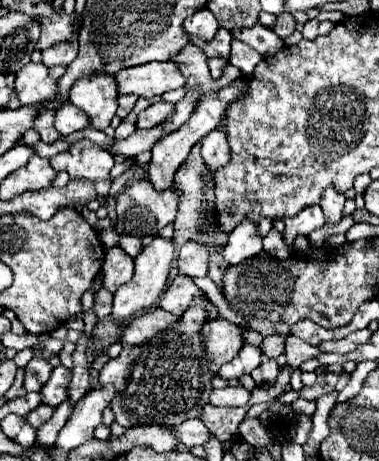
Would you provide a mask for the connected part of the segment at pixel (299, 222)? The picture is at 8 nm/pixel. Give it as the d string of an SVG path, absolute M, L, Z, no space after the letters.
M316 204L316 206L304 208L300 214L296 214L296 218L284 218L282 222L286 226L282 238L284 238L284 242L288 246L292 246L294 244L294 238L298 234L308 236L310 232L314 232L316 228L320 228L324 224L324 214L322 214L322 208Z

